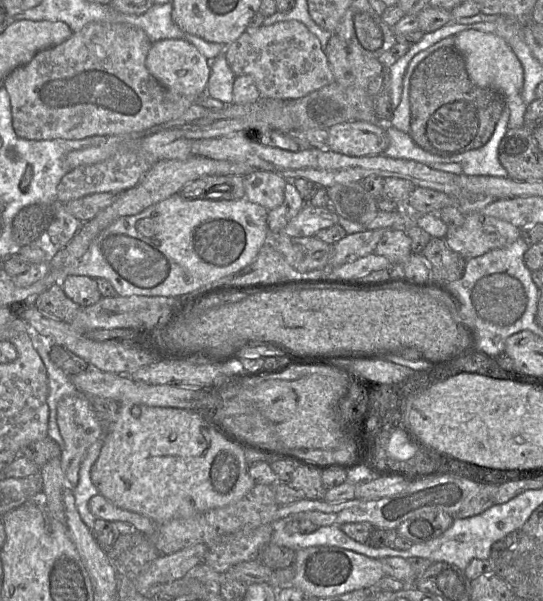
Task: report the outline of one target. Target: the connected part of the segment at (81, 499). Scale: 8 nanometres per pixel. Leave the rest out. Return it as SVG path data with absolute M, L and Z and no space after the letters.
M103 436L94 442L88 449L86 456L81 462L79 469L79 480L77 486L72 488L75 506L82 521L93 532L96 517L89 509L89 500L99 493L91 480L90 471L93 464L99 457L103 446Z

